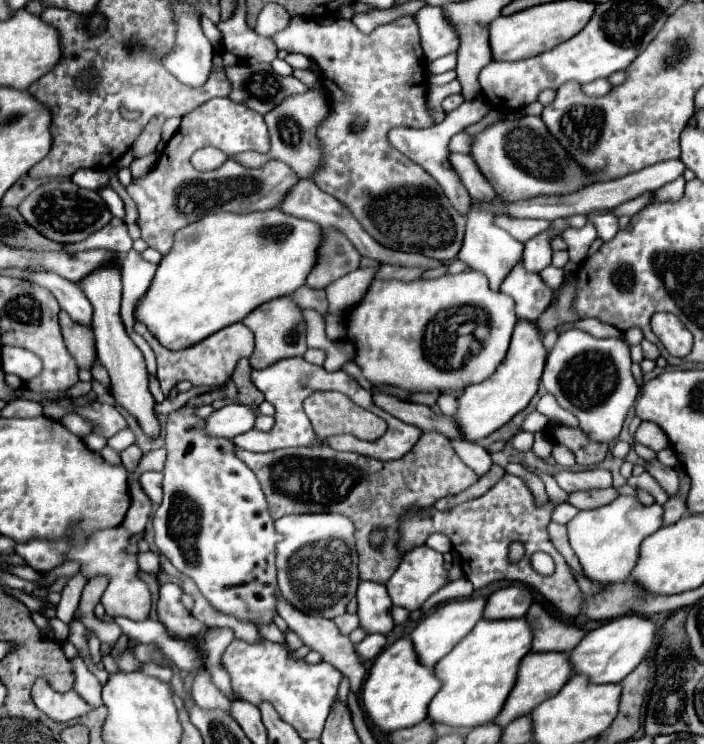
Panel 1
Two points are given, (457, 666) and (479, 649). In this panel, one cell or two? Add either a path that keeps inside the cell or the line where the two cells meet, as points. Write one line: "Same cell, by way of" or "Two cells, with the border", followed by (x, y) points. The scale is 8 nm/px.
Same cell, by way of (470, 659)

